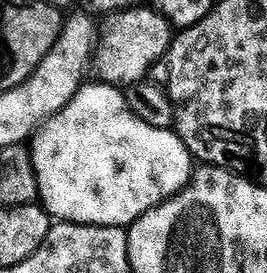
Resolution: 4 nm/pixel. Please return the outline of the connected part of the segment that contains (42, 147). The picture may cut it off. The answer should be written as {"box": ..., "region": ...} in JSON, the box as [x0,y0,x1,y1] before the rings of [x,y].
{"box":[30,83,194,229],"region":[[[85,83],[76,97],[35,137],[36,149],[31,150],[30,156],[35,163],[43,207],[57,221],[127,229],[189,187],[184,176],[193,179],[194,157],[175,131],[155,129],[136,117],[119,87],[95,83]]]}

